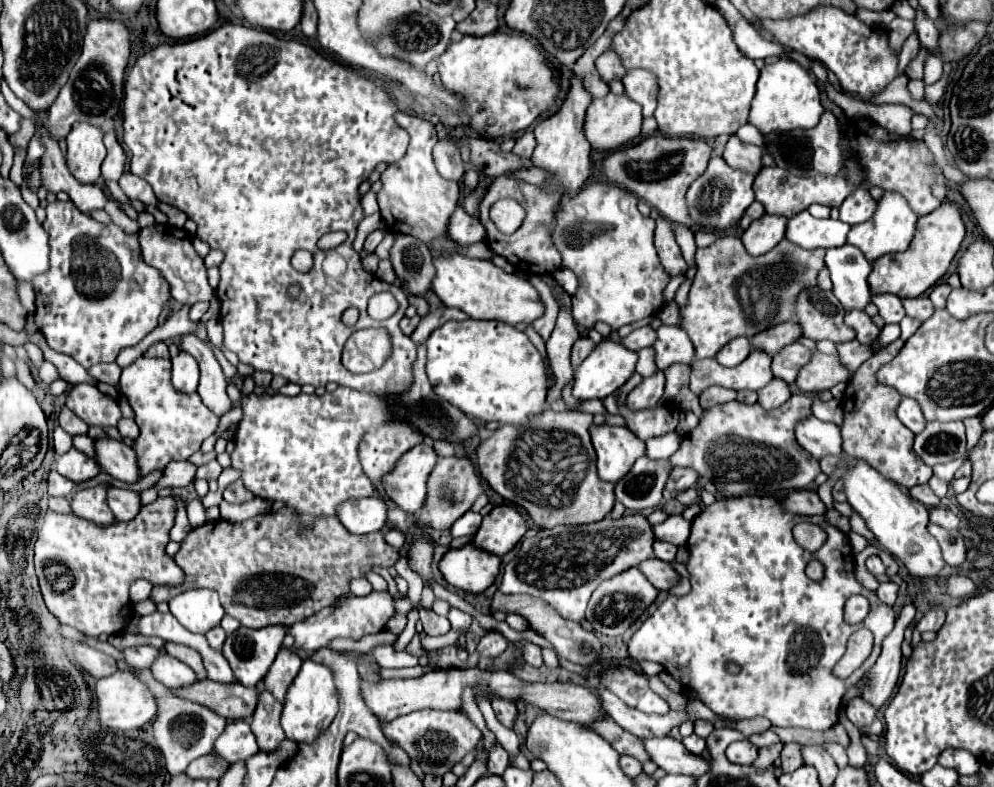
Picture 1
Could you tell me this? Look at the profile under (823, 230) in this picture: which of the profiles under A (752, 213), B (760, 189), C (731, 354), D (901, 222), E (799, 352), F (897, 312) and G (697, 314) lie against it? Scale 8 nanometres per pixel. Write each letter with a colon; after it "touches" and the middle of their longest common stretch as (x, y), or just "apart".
A: apart
B: touches (797, 214)
C: apart
D: touches (847, 234)
E: apart
F: apart
G: touches (803, 246)

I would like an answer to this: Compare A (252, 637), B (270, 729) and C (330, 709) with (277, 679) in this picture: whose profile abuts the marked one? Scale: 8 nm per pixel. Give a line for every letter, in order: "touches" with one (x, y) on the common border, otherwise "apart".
A: touches (270, 665)
B: touches (271, 693)
C: touches (293, 680)

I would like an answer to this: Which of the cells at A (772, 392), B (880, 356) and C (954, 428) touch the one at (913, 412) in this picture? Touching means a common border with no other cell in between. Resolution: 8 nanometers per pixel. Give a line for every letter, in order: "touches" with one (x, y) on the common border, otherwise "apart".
A: apart
B: touches (900, 419)
C: touches (921, 430)

